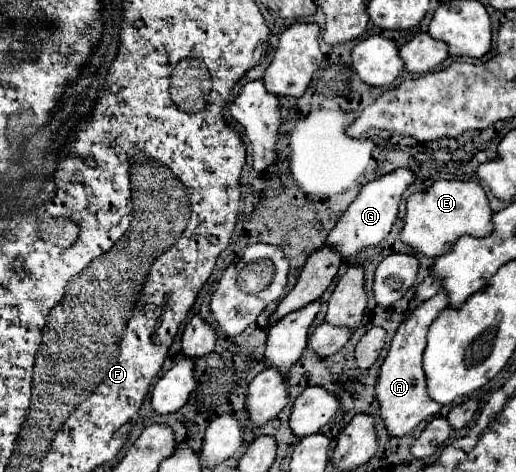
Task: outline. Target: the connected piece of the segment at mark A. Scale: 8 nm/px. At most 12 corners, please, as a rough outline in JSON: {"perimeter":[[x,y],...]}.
{"perimeter":[[444,289],[392,337],[376,379],[378,415],[392,437],[440,411],[422,371],[426,333]]}

